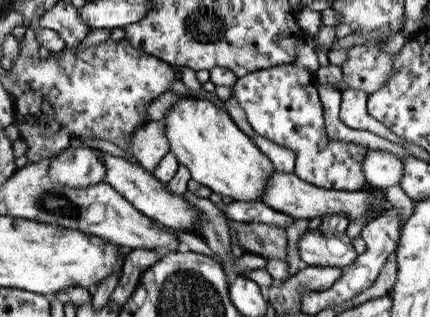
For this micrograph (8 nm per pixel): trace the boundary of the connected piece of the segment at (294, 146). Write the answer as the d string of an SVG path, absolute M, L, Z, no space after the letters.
M292 63L250 72L238 78L233 88L235 98L256 134L297 153L294 173L299 179L319 188L349 192L365 190L369 185L363 172L363 157L369 148L327 138L317 84L314 73Z

